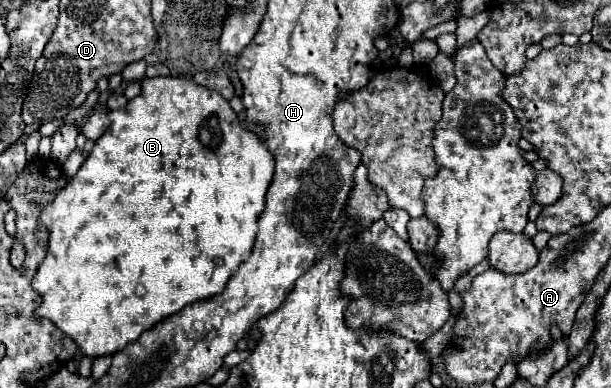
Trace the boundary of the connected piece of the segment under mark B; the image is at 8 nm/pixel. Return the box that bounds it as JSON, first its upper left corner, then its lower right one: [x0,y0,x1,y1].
[32,77,274,357]

